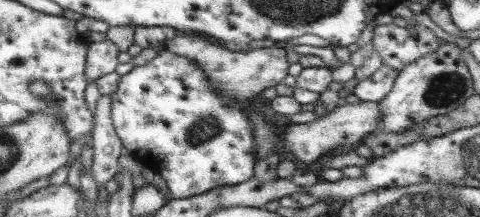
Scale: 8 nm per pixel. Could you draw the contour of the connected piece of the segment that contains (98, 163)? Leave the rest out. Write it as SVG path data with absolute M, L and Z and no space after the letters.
M110 95L100 96L94 107L93 126L90 133L93 158L91 164L92 180L97 186L113 178L118 165L118 156L123 154L118 135L110 118Z

